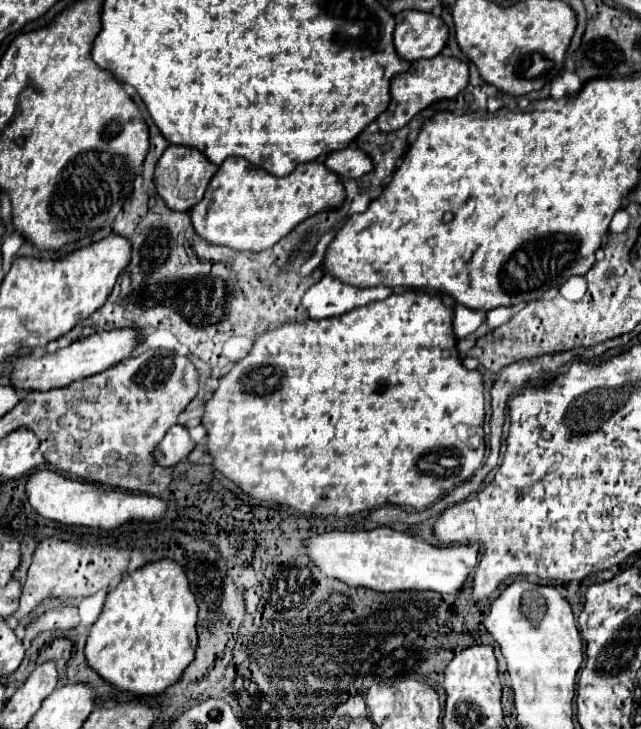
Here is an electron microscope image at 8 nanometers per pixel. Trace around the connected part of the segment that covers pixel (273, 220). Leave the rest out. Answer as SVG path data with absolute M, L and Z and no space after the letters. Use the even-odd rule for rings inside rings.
M229 157L219 165L207 197L191 211L191 221L205 241L239 251L263 251L289 235L307 217L339 209L343 201L345 189L339 175L329 171L321 161L303 163L287 177L273 177L243 157Z

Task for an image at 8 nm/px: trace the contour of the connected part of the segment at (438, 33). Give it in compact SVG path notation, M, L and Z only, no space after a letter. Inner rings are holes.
M401 11L395 15L395 21L395 49L407 61L439 55L449 39L449 27L433 13Z

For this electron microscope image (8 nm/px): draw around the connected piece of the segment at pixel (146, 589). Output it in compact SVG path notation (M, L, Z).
M171 559L151 561L125 575L121 583L107 593L103 611L89 631L85 657L89 667L117 689L159 693L173 685L195 659L195 623L197 601L181 565Z

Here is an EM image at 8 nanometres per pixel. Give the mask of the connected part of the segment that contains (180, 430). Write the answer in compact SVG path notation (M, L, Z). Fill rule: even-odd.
M175 425L159 443L159 463L163 467L173 467L179 461L187 459L187 455L195 449L195 441L189 437L187 427Z

